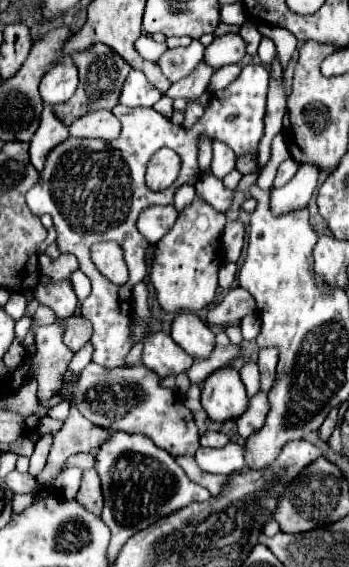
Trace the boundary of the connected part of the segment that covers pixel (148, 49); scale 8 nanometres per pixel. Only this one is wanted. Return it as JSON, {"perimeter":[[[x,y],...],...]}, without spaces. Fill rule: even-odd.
{"perimeter":[[[140,35],[138,41],[136,41],[136,49],[138,49],[138,53],[140,53],[144,59],[156,61],[158,55],[164,53],[166,43],[156,43],[154,39],[150,39],[150,37],[146,37],[146,35]]]}

